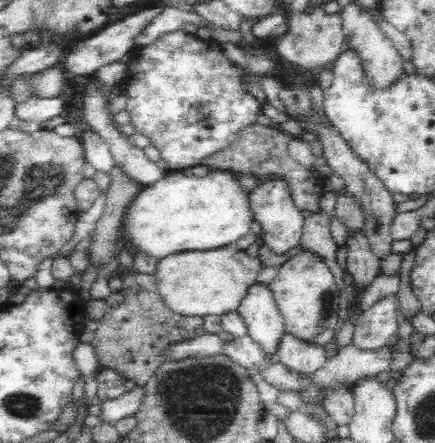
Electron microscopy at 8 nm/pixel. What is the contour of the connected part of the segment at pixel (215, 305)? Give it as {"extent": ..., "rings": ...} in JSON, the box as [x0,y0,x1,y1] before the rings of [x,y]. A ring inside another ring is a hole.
{"extent":[154,243,265,316],"rings":[[[233,243],[207,251],[188,251],[168,255],[158,261],[154,276],[157,278],[156,284],[159,293],[171,311],[184,316],[222,316],[238,309],[249,286],[255,283],[255,278],[264,267],[265,265],[259,257],[250,257],[245,250],[238,249],[237,245]]]}

